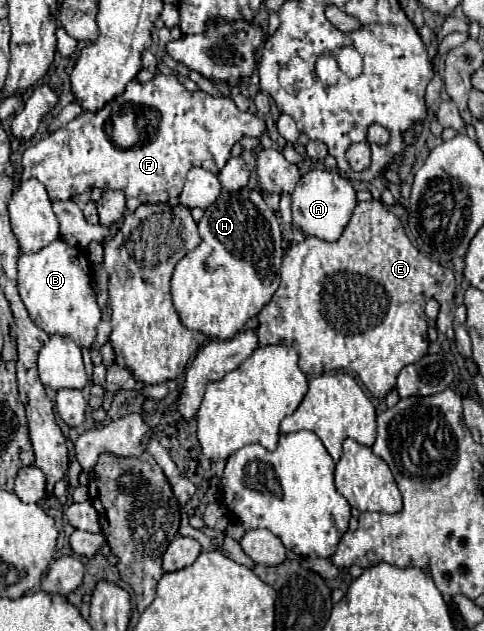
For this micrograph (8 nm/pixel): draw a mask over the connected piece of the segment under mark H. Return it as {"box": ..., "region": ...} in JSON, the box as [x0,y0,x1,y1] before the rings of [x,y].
{"box":[171,188,283,340],"region":[[[243,188],[239,192],[221,192],[215,204],[205,210],[203,220],[199,222],[199,234],[201,244],[175,266],[171,278],[171,296],[185,328],[199,330],[209,338],[229,340],[237,332],[241,332],[253,316],[263,310],[263,306],[279,288],[279,268],[283,258],[281,228],[275,212],[267,206],[263,194],[259,190]]]}

